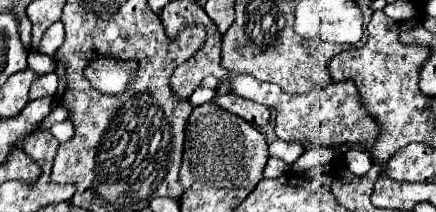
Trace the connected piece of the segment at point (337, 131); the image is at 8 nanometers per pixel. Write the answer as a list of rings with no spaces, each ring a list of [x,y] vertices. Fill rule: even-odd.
[[[254,77],[230,79],[230,83],[236,95],[276,109],[274,131],[282,141],[300,143],[304,145],[304,149],[316,145],[330,145],[338,153],[346,153],[350,149],[362,149],[370,153],[374,141],[378,139],[378,127],[374,125],[366,109],[362,109],[354,83],[332,83],[328,93],[330,97],[326,97],[326,93],[324,97],[320,97],[320,91],[310,91],[308,95],[286,95],[282,89],[278,89],[278,85],[260,83]]]

